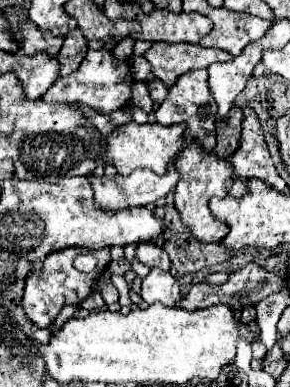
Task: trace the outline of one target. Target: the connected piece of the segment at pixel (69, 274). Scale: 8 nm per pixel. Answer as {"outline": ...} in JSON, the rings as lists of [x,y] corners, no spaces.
{"outline":[[[103,248],[96,251],[98,265],[93,273],[79,273],[75,271],[73,262],[75,259],[75,249],[61,249],[51,253],[41,265],[35,265],[35,269],[29,273],[25,279],[25,295],[21,299],[21,305],[27,313],[27,317],[37,325],[37,327],[51,327],[55,317],[65,305],[79,305],[89,297],[89,293],[95,289],[95,283],[101,275],[101,269],[108,267],[111,257],[109,257],[109,248]]]}

